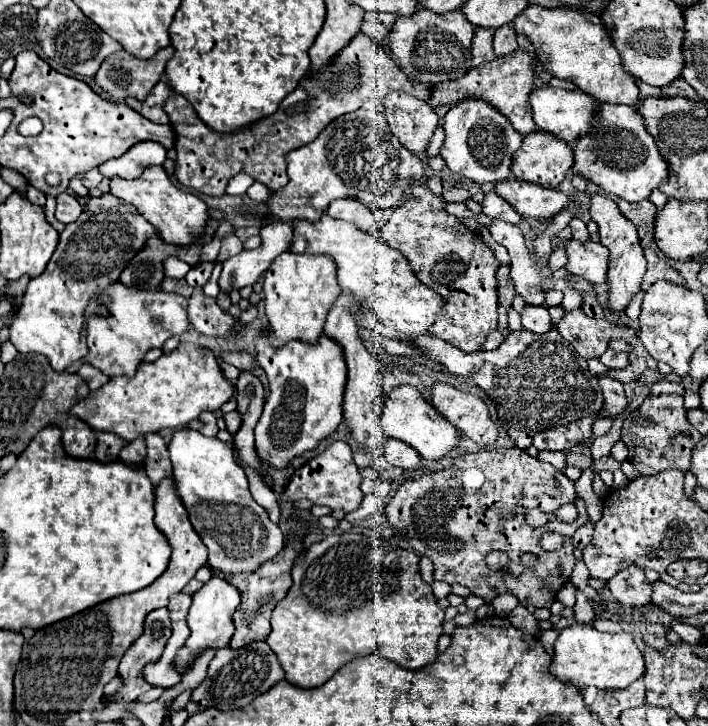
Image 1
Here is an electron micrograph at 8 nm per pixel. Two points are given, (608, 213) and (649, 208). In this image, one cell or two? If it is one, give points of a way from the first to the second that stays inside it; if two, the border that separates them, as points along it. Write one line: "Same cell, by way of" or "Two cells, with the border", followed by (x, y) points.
Two cells, with the border (611, 197), (612, 200), (617, 204), (617, 207), (619, 208), (621, 215), (625, 216), (627, 219), (629, 219), (631, 223), (633, 223), (640, 239)

